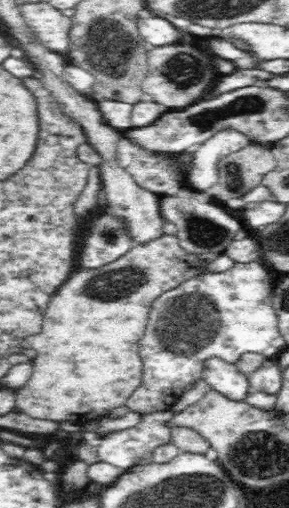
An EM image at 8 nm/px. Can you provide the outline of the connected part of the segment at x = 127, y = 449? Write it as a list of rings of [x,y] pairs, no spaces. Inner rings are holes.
[[[169,409],[143,414],[143,419],[137,427],[123,429],[123,431],[113,431],[113,433],[109,433],[109,436],[95,439],[95,441],[99,441],[99,445],[97,445],[99,461],[129,471],[133,468],[133,465],[139,465],[141,460],[149,459],[155,447],[172,441],[170,428],[166,425],[166,421],[172,416],[172,412],[173,409]]]

